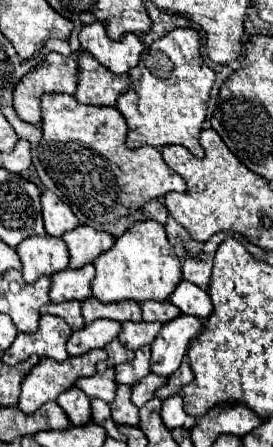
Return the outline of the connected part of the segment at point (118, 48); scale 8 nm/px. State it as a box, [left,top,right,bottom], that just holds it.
[79,22,143,74]

